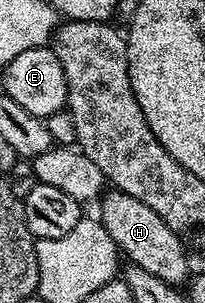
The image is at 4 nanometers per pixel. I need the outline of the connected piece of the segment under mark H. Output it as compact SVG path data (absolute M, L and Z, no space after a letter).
M114 188L102 195L98 206L97 217L105 232L113 236L115 246L124 259L131 258L127 260L145 268L145 272L153 272L153 276L165 280L165 284L170 286L182 287L188 281L187 250L179 239L182 237L173 228L169 228L169 224L165 224L165 220L161 220L161 216L153 212L153 208Z

